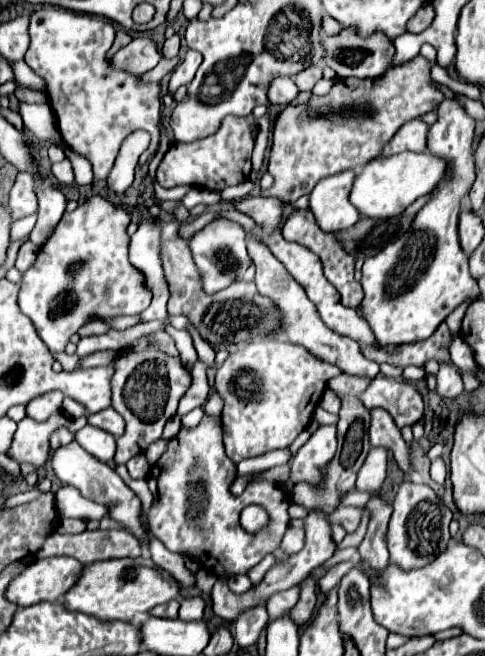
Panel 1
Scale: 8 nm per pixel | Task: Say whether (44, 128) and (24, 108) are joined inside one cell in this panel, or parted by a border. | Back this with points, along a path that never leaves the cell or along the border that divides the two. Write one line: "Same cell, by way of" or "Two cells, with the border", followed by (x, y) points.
Same cell, by way of (34, 118)

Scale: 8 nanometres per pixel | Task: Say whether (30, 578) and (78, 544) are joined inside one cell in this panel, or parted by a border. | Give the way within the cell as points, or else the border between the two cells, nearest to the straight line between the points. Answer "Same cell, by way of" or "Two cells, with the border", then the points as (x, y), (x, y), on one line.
Two cells, with the border (35, 557), (47, 558), (54, 556), (69, 556), (78, 559), (85, 566)

